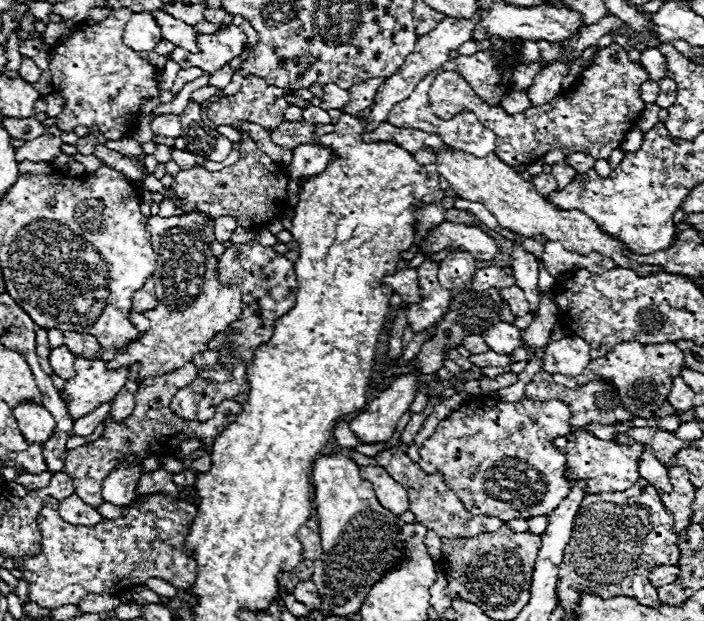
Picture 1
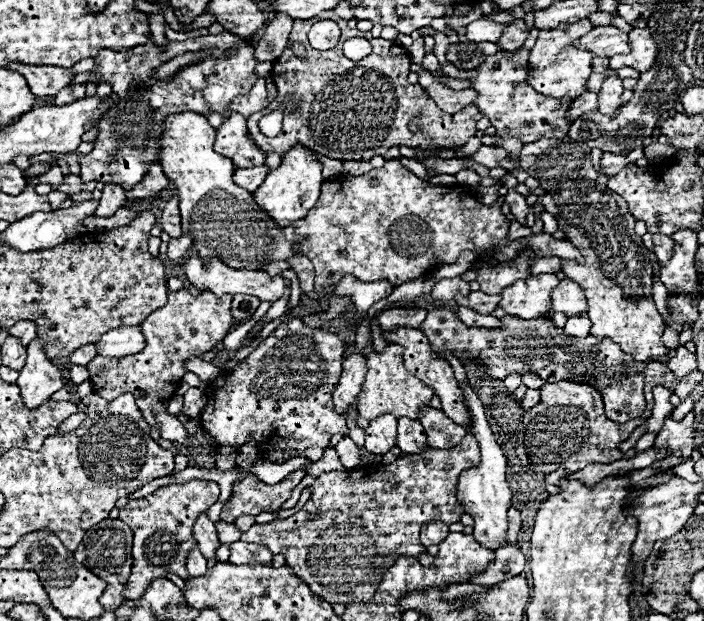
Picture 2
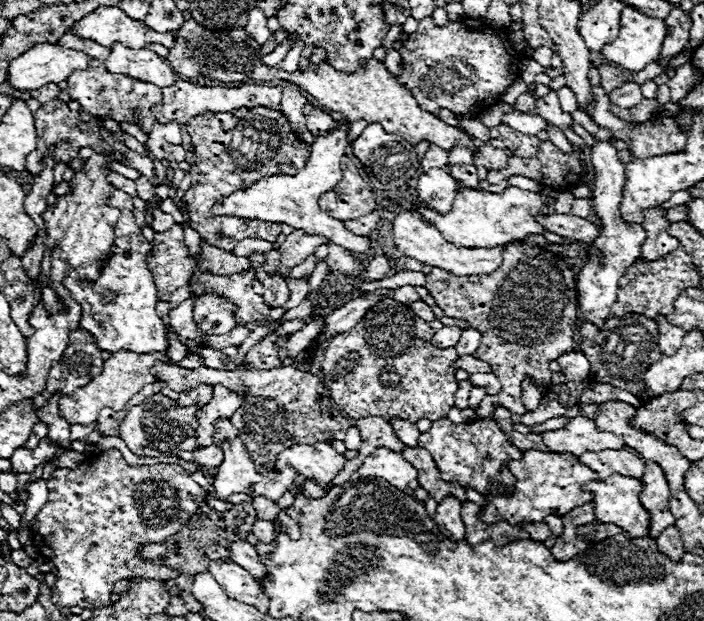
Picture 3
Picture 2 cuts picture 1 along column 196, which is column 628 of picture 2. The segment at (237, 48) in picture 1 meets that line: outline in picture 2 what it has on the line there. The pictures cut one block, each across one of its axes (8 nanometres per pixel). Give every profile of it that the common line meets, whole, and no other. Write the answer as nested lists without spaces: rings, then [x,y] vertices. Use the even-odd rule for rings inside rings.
[[[634,28],[628,32],[628,44],[630,44],[630,54],[612,56],[610,68],[630,66],[638,72],[652,68],[652,62],[656,58],[656,44],[654,44],[652,32],[648,28]]]

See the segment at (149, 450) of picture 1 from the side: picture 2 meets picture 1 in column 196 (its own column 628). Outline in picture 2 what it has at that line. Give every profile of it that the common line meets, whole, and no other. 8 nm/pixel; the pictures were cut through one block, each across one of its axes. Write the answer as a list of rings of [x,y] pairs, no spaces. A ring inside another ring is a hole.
[[[652,362],[646,368],[646,384],[644,384],[644,394],[646,394],[646,410],[644,416],[636,418],[636,422],[612,422],[604,416],[602,408],[602,398],[596,388],[588,384],[574,384],[574,382],[546,382],[540,388],[540,404],[528,410],[522,418],[524,432],[526,432],[526,452],[532,458],[532,468],[536,472],[548,474],[552,470],[558,470],[564,466],[568,472],[578,472],[586,468],[588,464],[610,464],[620,458],[624,458],[624,452],[620,450],[620,444],[630,438],[632,430],[646,422],[650,418],[654,398],[652,398],[652,388],[654,386],[664,386],[664,388],[674,388],[676,378],[670,372],[666,364]]]

